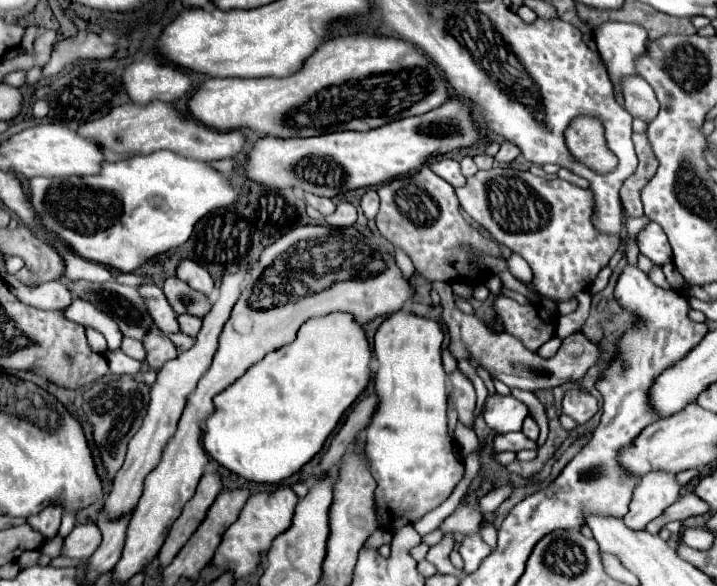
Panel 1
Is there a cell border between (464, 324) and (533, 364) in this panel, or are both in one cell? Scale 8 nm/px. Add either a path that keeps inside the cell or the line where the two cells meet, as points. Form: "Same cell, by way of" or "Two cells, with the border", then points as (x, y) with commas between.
Same cell, by way of (505, 355)

